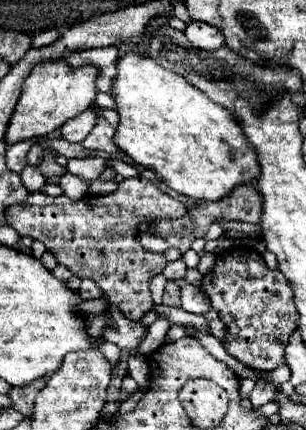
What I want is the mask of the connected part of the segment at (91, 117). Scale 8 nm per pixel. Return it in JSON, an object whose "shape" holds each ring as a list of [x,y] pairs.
{"shape":[[[90,106],[82,114],[74,116],[72,120],[68,120],[60,128],[62,130],[62,138],[68,140],[68,142],[82,142],[90,134],[90,130],[94,128],[94,124],[98,120],[98,112],[100,112],[98,106]]]}

